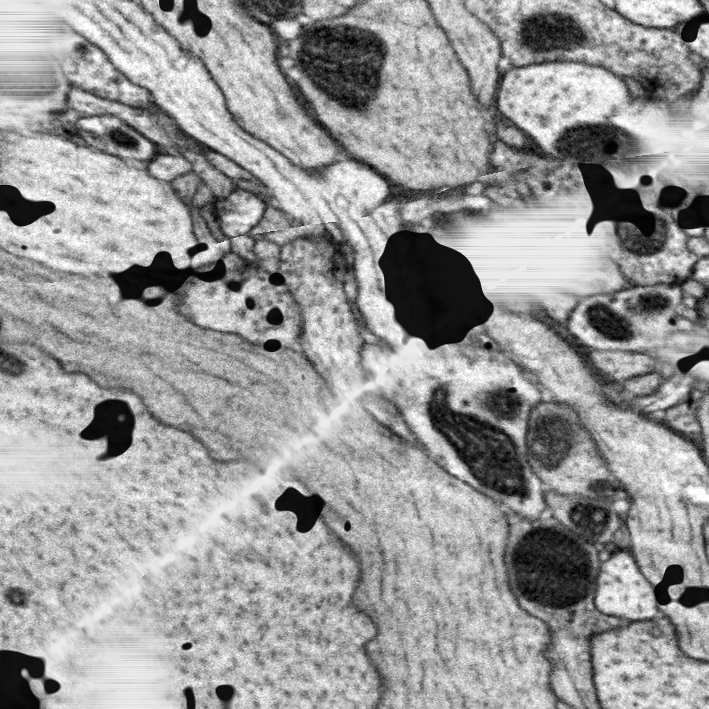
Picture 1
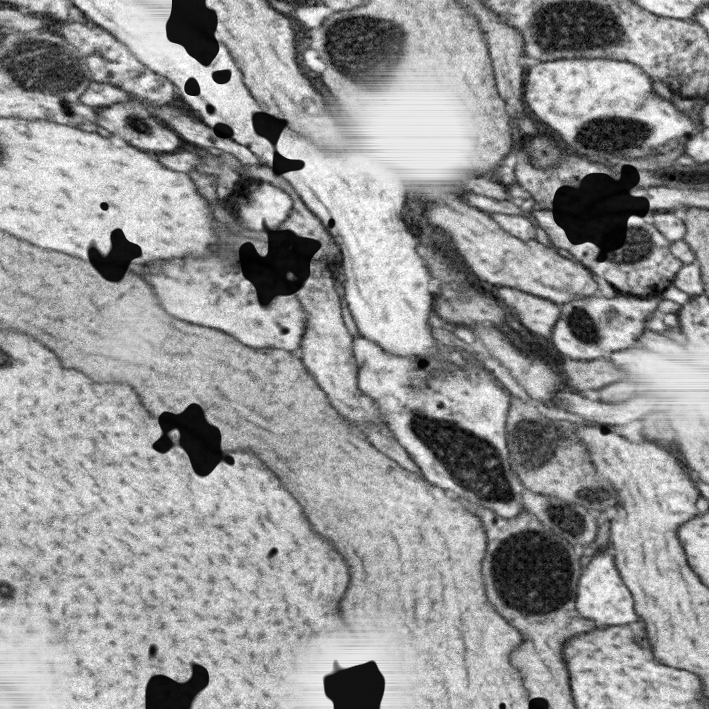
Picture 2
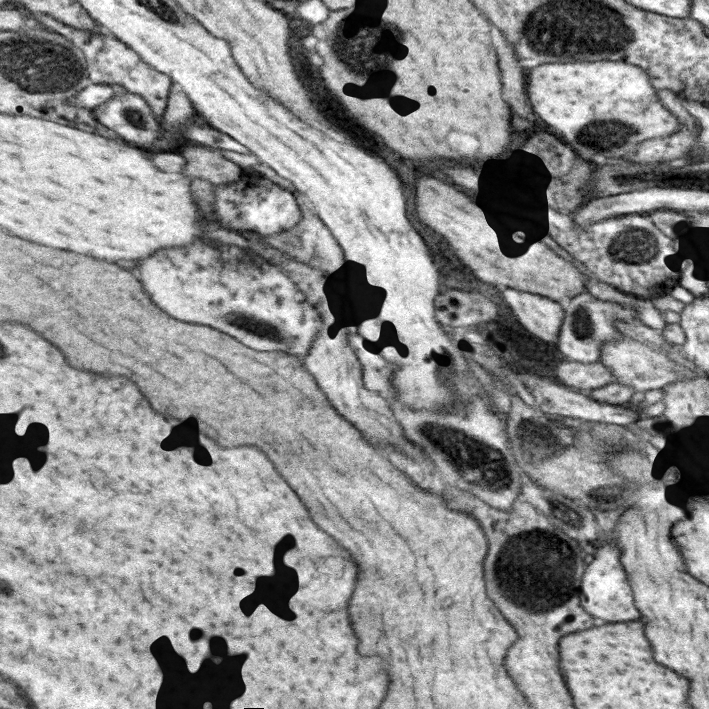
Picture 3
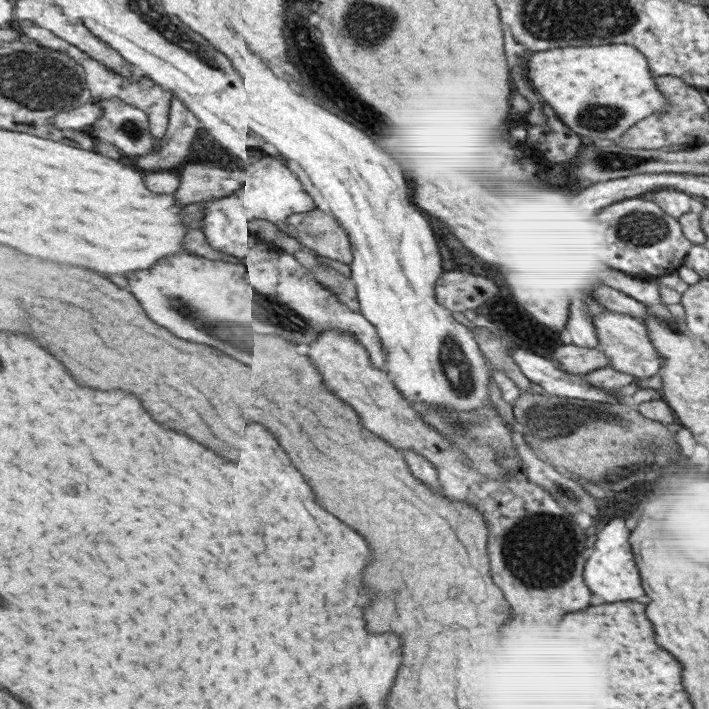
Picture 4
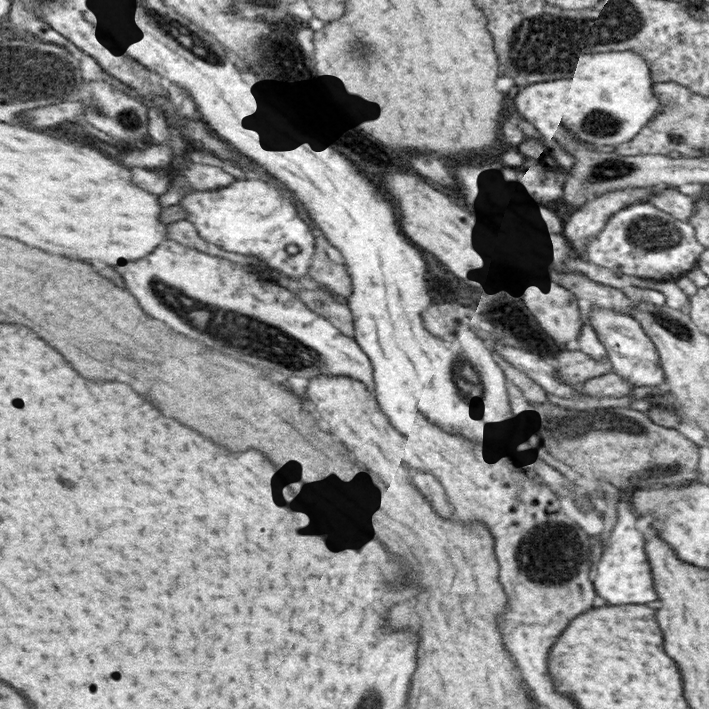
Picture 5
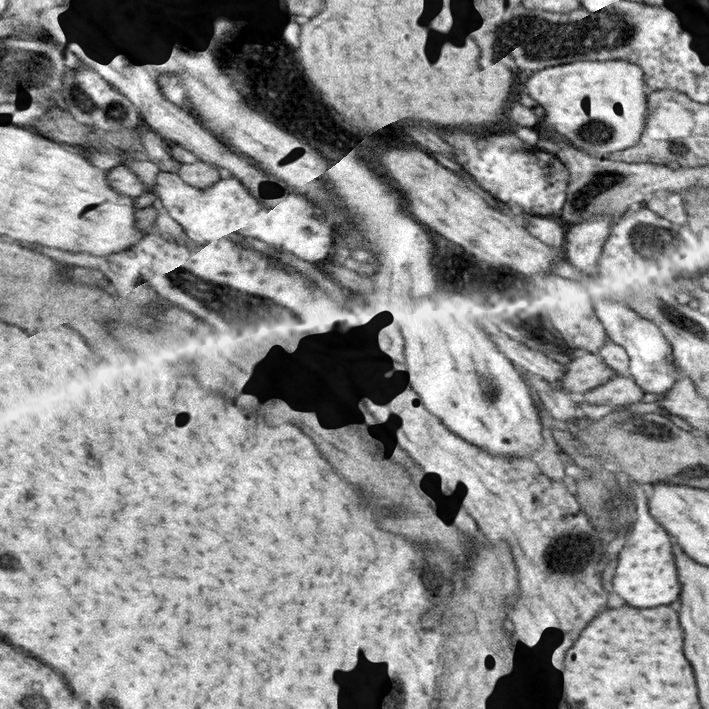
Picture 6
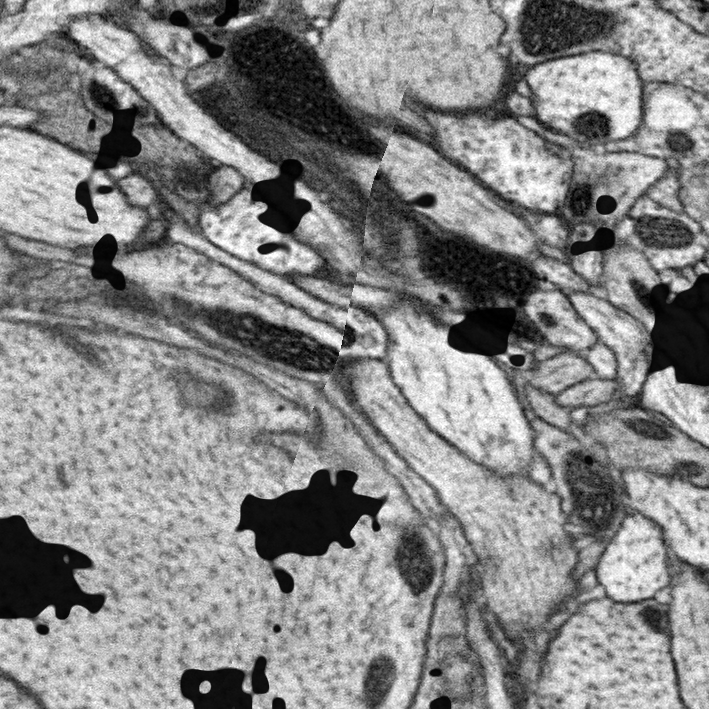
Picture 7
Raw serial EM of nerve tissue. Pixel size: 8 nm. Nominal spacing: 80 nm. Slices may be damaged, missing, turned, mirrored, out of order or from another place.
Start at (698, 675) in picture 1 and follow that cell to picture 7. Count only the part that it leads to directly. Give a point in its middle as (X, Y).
(607, 683)

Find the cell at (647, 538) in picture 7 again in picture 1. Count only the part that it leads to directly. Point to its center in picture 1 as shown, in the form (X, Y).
(623, 594)

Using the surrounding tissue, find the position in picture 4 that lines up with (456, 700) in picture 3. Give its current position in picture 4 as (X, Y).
(457, 682)

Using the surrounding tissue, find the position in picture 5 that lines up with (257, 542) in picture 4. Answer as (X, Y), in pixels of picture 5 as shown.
(249, 572)

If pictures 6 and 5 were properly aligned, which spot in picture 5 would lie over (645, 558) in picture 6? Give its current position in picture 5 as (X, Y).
(629, 555)

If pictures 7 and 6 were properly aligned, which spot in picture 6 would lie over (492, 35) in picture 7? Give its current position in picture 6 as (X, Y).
(465, 58)

